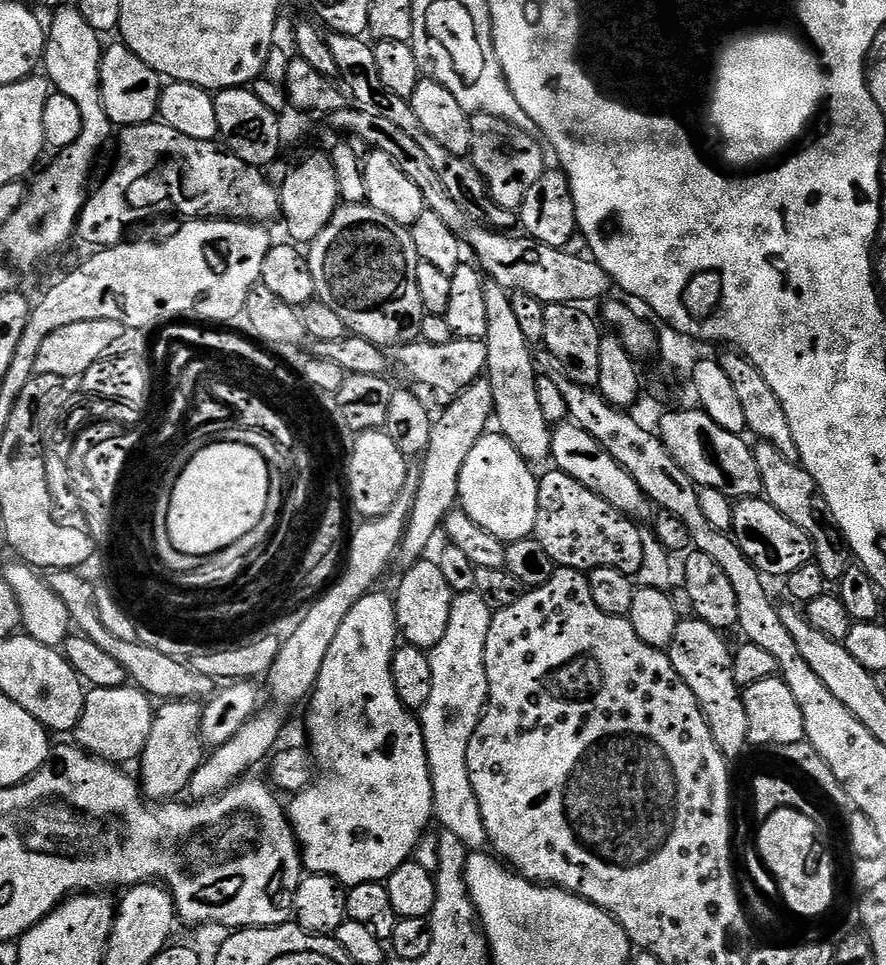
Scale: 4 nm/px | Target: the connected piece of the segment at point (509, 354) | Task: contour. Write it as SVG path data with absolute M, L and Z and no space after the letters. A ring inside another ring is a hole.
M485 279L484 293L486 294L486 350L488 351L488 370L486 379L493 387L494 420L498 425L501 436L506 437L522 454L522 458L533 466L539 466L552 455L553 429L542 418L542 406L538 402L538 386L536 377L536 360L532 357L533 345L528 343L526 334L522 334L522 325L514 314L512 297L498 282Z

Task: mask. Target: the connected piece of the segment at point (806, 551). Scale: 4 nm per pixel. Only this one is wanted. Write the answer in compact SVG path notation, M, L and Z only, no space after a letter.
M744 498L734 507L734 526L731 530L736 544L746 558L765 577L787 578L801 566L813 563L814 546L810 534L802 526L794 526L786 514L774 510L770 501L763 498Z

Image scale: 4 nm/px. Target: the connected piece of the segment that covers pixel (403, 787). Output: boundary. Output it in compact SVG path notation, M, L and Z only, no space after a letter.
M373 590L366 593L358 602L354 602L354 610L346 614L346 622L342 622L334 642L330 645L330 651L326 654L326 662L322 662L322 674L318 674L318 682L313 688L308 708L308 740L312 759L316 767L323 775L308 788L295 793L291 797L292 805L287 805L288 821L292 823L292 831L296 833L296 842L300 845L302 864L309 873L318 876L332 876L345 886L353 884L365 884L366 882L384 882L398 870L398 866L409 863L413 859L412 851L420 844L428 823L433 823L434 790L432 789L432 775L428 769L428 755L426 754L426 742L420 729L419 719L398 698L398 690L394 686L392 677L392 659L398 647L400 627L396 621L396 602L391 595L388 596L381 590Z

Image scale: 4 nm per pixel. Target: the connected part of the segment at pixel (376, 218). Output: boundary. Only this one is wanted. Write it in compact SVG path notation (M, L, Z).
M366 202L362 204L341 203L330 218L330 222L310 241L307 249L310 274L314 274L316 294L330 310L335 310L342 318L345 329L351 335L361 336L385 350L394 350L401 344L413 344L420 339L422 318L426 315L422 297L418 292L418 266L421 262L414 246L411 231L405 225L386 218Z

